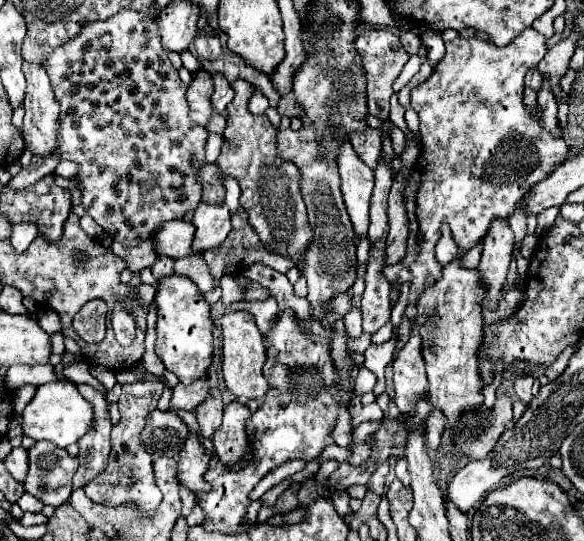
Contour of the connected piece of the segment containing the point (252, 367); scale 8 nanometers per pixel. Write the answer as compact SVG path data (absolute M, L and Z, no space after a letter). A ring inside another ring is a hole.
M238 311L228 313L220 319L222 323L222 339L224 339L224 353L222 353L222 375L226 381L226 389L240 401L246 403L250 399L264 399L268 393L268 381L262 373L266 363L266 347L264 337L258 331L258 325L250 313Z

